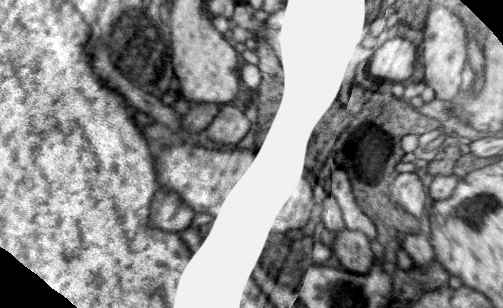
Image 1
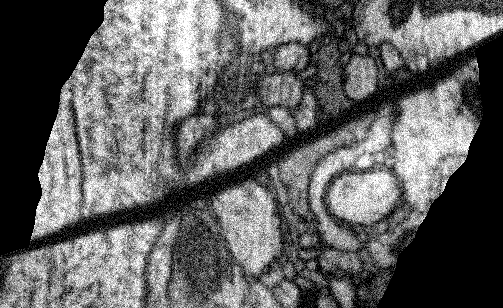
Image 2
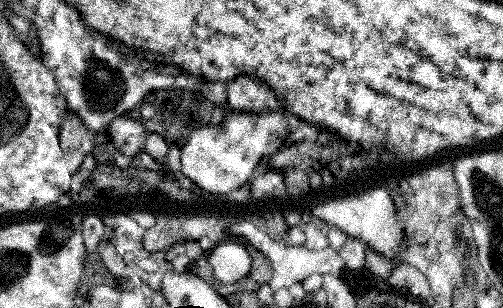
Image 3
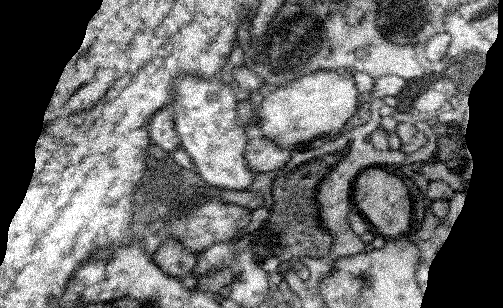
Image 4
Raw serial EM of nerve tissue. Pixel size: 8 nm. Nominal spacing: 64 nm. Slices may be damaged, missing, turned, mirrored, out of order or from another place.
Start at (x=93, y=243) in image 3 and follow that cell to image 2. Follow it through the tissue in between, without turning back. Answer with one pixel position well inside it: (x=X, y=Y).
(x=391, y=60)

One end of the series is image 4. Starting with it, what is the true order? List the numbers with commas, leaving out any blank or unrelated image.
4, 2, 1, 3

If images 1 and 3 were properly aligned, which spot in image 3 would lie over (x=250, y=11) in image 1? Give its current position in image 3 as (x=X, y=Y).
(x=328, y=268)

